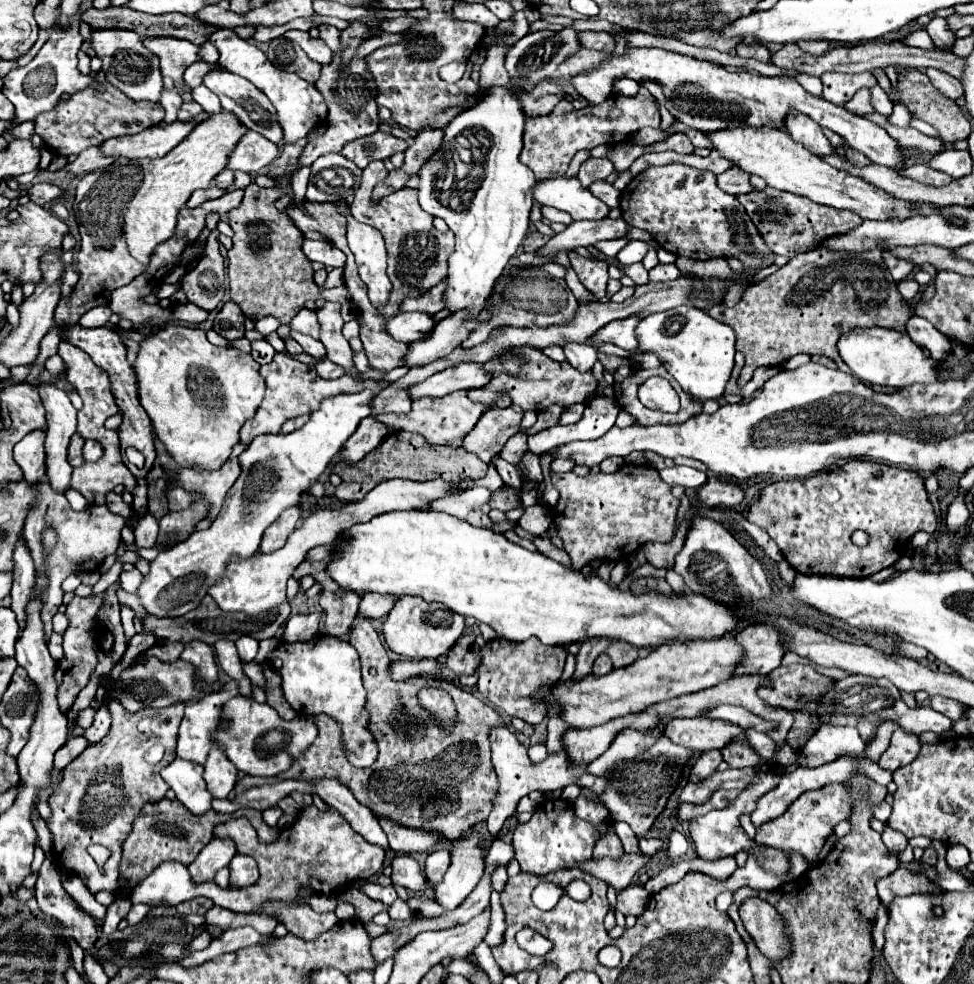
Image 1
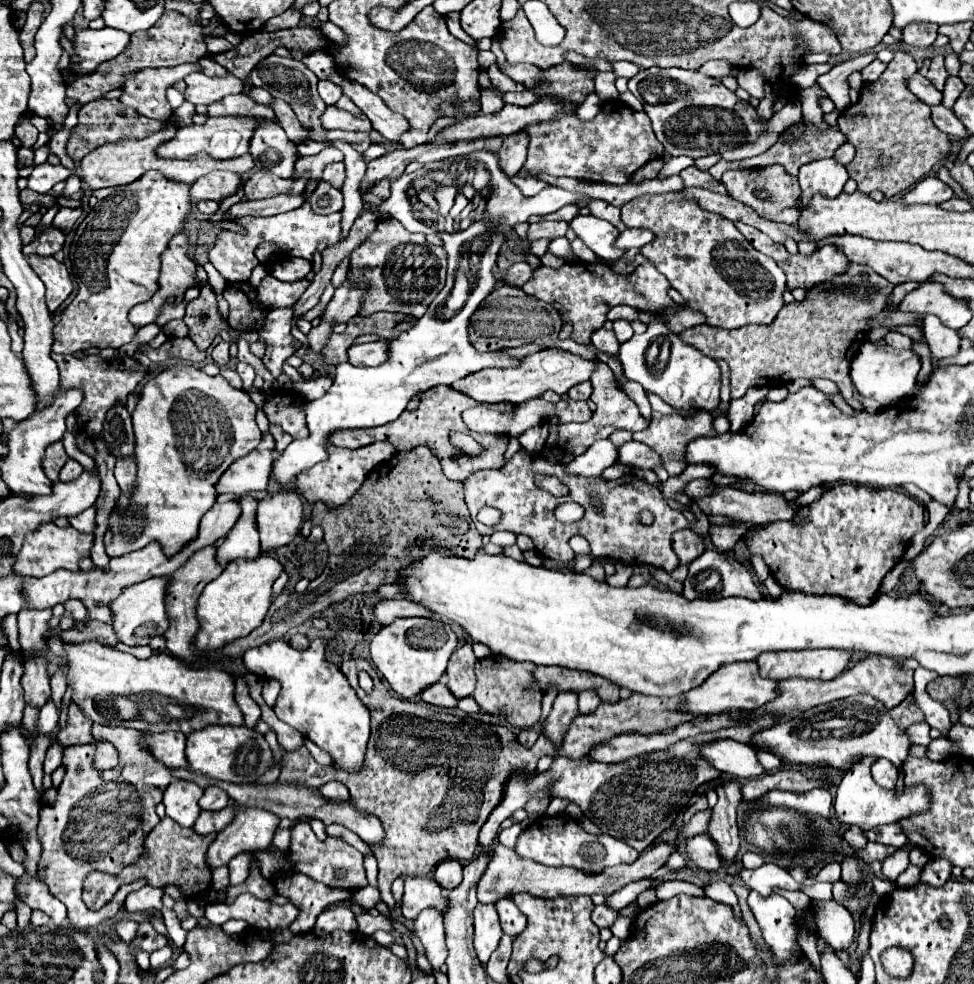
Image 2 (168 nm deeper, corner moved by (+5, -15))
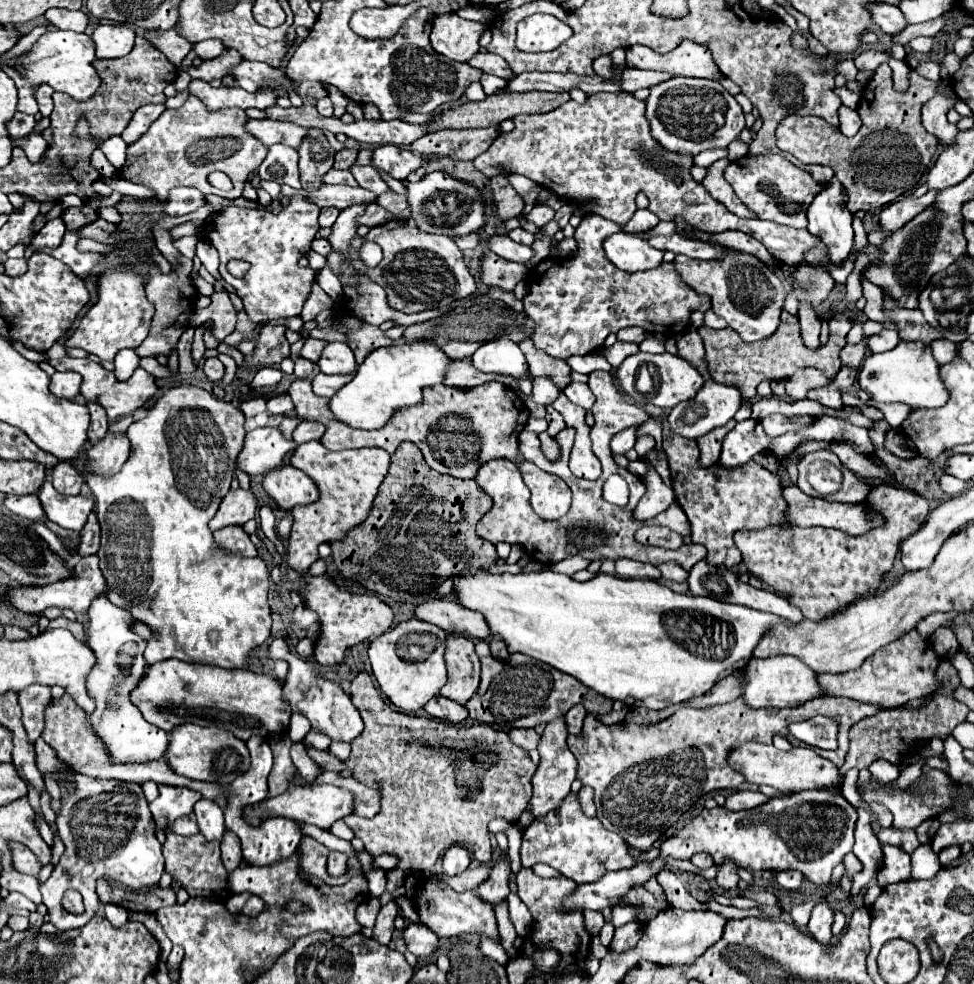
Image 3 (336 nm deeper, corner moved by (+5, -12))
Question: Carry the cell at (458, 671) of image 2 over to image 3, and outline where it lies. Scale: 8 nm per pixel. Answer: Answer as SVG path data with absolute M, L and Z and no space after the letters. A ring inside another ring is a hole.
M448 635L446 669L448 681L438 695L466 705L466 701L478 691L480 685L480 657L476 655L474 641L470 637Z

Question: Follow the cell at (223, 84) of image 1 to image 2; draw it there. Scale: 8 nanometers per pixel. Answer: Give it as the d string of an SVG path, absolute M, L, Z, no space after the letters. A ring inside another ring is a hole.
M268 118L256 120L248 152L252 154L256 168L264 168L278 178L292 178L298 150L296 144L286 136L278 120L268 120ZM276 154L278 160L272 160Z

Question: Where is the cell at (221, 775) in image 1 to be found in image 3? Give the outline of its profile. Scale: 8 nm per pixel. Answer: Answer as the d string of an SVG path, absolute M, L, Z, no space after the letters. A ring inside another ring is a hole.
M198 801L194 805L194 815L198 823L198 831L206 837L206 841L220 841L226 833L224 813L214 801Z

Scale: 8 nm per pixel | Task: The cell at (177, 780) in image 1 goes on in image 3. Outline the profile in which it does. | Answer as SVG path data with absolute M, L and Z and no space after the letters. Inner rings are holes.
M160 785L158 787L158 797L150 803L150 811L158 823L174 821L182 815L190 815L192 807L198 799L202 799L200 793L190 791L186 787L170 787L170 785Z

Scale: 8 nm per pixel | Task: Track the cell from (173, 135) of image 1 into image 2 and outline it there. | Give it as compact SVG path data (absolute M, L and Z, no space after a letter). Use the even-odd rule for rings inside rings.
M224 116L224 118L208 118L206 124L196 126L182 126L176 130L176 136L162 142L156 152L164 158L194 158L200 152L206 152L212 158L236 158L248 152L248 142L252 138L254 120L252 118L238 118L238 116Z

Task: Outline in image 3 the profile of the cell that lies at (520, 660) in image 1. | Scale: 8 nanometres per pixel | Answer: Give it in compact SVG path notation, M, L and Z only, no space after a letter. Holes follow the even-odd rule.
M482 657L482 681L480 681L478 693L486 693L486 689L490 685L490 679L494 675L498 675L502 669L504 669L504 663L500 663L500 661L492 659L492 657Z

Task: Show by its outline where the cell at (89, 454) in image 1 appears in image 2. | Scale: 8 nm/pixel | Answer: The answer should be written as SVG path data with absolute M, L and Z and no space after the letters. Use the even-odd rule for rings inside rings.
M68 460L66 462L66 466L62 468L62 472L60 472L60 482L70 482L70 480L76 480L78 476L82 476L82 472L84 472L84 466L80 464L80 462L76 462L76 460Z

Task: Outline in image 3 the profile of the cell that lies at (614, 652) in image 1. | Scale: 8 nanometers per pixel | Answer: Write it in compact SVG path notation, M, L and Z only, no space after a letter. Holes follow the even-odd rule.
M514 653L506 661L506 669L502 669L502 673L494 677L490 689L484 695L474 695L466 703L466 709L470 713L470 719L508 731L508 729L534 729L538 725L546 725L566 715L568 709L572 709L578 703L586 703L584 709L592 715L610 713L612 709L612 701L586 689L578 679L542 661L534 661L532 657Z

